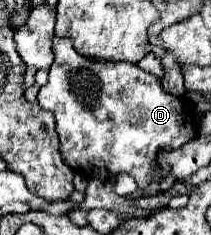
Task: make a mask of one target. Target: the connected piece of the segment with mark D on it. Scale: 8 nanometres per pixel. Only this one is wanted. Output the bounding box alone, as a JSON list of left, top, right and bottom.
[39,37,195,187]

